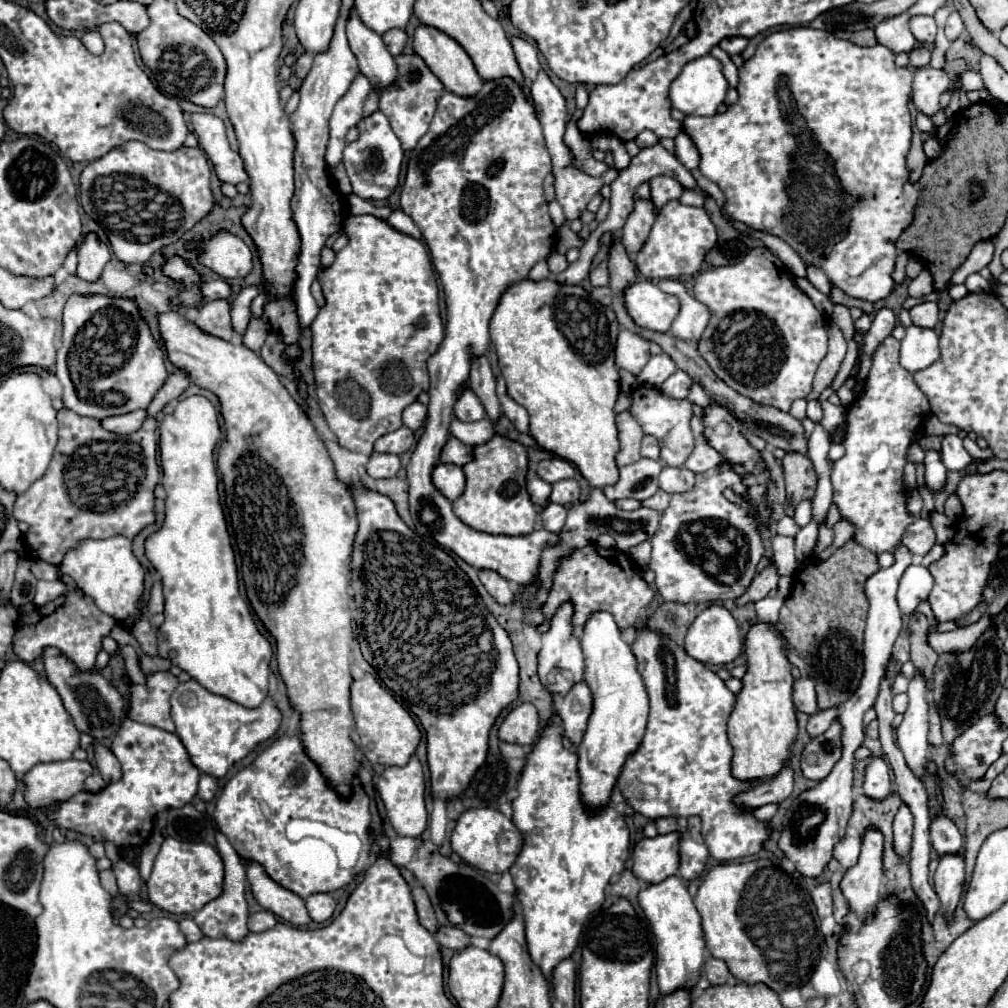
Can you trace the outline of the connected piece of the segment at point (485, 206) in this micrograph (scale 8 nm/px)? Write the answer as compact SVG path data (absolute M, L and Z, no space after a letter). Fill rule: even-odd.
M501 77L483 81L483 89L473 97L461 97L451 91L445 91L437 103L435 117L429 125L429 131L419 139L417 147L411 151L407 177L401 189L401 211L413 219L413 223L421 229L423 239L431 251L433 265L439 273L445 291L447 303L447 325L445 339L435 355L429 357L427 369L431 377L429 387L429 403L427 403L427 423L425 431L417 441L413 457L407 465L407 481L409 481L409 511L415 523L417 535L423 539L437 541L441 547L453 551L463 561L473 565L475 569L493 569L499 571L501 577L515 581L519 585L527 585L537 579L537 567L541 559L541 551L547 545L557 541L555 533L545 529L533 531L529 535L509 537L509 535L489 535L475 531L465 525L453 511L451 501L437 491L431 481L433 469L441 463L441 449L449 439L449 425L453 421L453 405L459 399L459 393L469 381L471 361L475 357L485 355L489 347L489 319L499 303L501 293L527 277L531 267L545 259L555 247L555 227L547 213L547 205L543 199L543 179L551 173L551 159L545 147L541 123L537 119L535 107L531 99L523 93L521 85L515 79Z

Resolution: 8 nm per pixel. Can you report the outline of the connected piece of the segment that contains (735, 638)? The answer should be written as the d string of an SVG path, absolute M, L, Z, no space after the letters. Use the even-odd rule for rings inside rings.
M711 605L709 609L701 611L693 625L689 627L687 635L685 635L685 653L701 663L707 663L707 665L725 665L725 663L731 663L739 657L741 653L741 637L739 637L739 627L735 623L735 619L731 617L731 613L725 609L725 607L719 607L719 605Z

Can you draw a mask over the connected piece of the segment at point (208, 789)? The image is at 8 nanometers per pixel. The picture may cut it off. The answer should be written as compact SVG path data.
M201 773L197 795L199 795L203 801L211 801L211 799L215 797L215 793L217 793L217 777L211 777L211 775Z

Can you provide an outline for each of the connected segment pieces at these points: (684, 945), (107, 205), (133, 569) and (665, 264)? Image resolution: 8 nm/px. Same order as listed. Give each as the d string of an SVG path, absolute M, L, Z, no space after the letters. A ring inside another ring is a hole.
M673 875L657 885L649 885L639 893L639 905L645 917L651 923L651 931L655 935L655 951L657 951L657 983L661 995L671 995L673 991L687 989L693 991L701 977L701 967L705 961L705 939L701 927L701 915L693 905L691 895L687 893L685 883Z
M129 141L103 157L91 161L81 173L81 205L85 213L95 219L109 237L113 253L123 263L145 263L155 251L171 245L183 237L197 221L207 217L215 205L211 193L211 165L203 149L181 147L177 151L155 151L141 141Z
M115 535L109 539L83 539L75 549L69 549L65 553L65 559L59 565L59 571L73 577L75 583L79 585L79 589L93 597L93 601L97 603L97 607L115 617L117 623L123 623L129 615L137 615L137 623L131 627L131 633L135 635L135 639L139 641L141 649L147 655L157 655L157 639L155 639L155 629L149 625L147 617L143 613L139 613L139 599L143 595L143 567L141 563L135 559L133 551L131 551L131 541L123 535Z
M669 201L655 219L643 249L635 257L635 263L639 267L639 273L647 279L665 277L675 279L681 275L693 275L701 269L705 255L713 249L715 243L717 243L715 227L701 207L687 207L681 205L679 201Z

